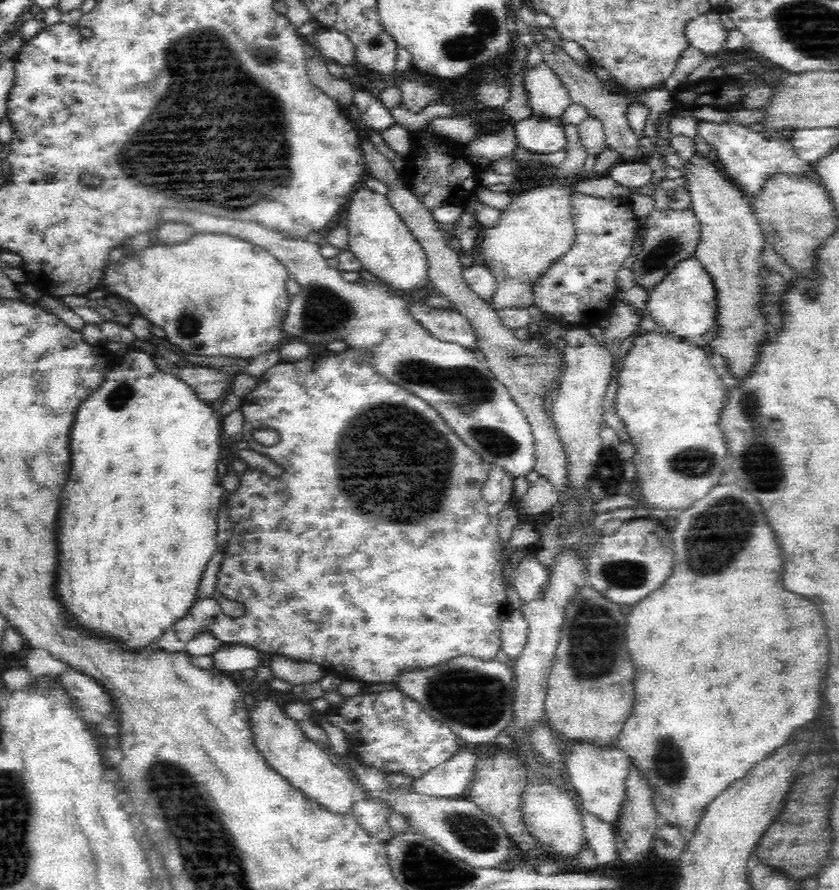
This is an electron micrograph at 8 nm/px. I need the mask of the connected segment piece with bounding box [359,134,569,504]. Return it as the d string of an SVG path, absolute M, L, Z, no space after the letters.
M359 134L359 147L368 175L376 176L391 186L391 192L386 197L390 199L392 206L400 213L400 217L403 218L410 232L420 243L428 265L428 281L432 282L435 290L454 303L456 310L470 321L478 337L480 351L485 354L486 365L491 368L496 378L509 389L512 399L527 415L536 439L537 464L534 471L548 477L554 487L558 489L557 504L560 504L560 494L567 481L564 449L562 449L562 441L556 433L556 425L552 422L551 413L546 412L543 401L545 396L553 397L556 394L559 376L563 373L565 366L564 352L557 347L557 344L567 335L569 327L548 320L550 321L548 337L554 339L554 350L546 350L544 344L540 342L540 336L530 336L525 341L518 339L513 330L502 324L491 305L468 286L462 276L463 266L458 260L458 254L450 248L450 245L447 245L446 233L436 227L437 222L432 216L433 212L424 205L422 199L416 197L408 187L404 186L403 176L396 174L392 161L378 150L376 143L370 139L369 135Z

